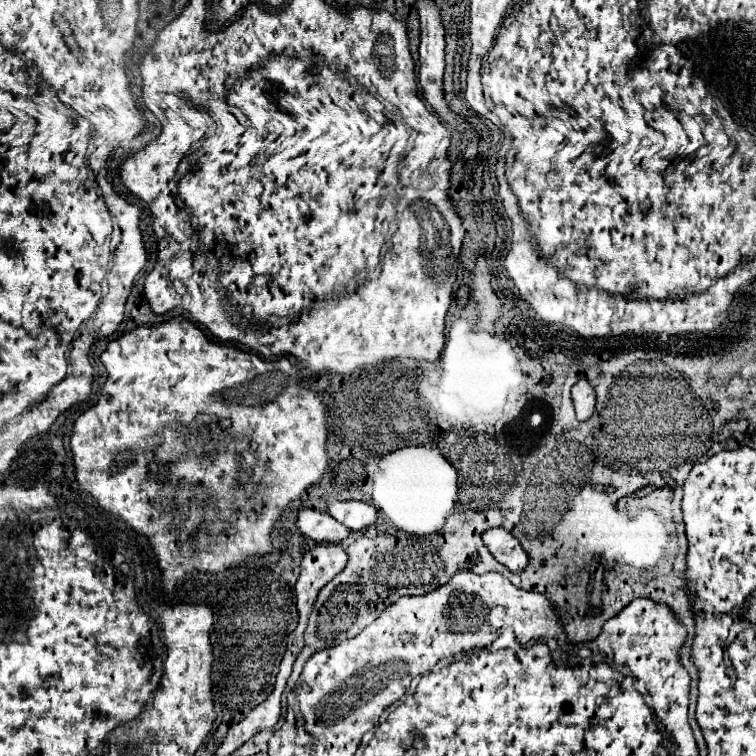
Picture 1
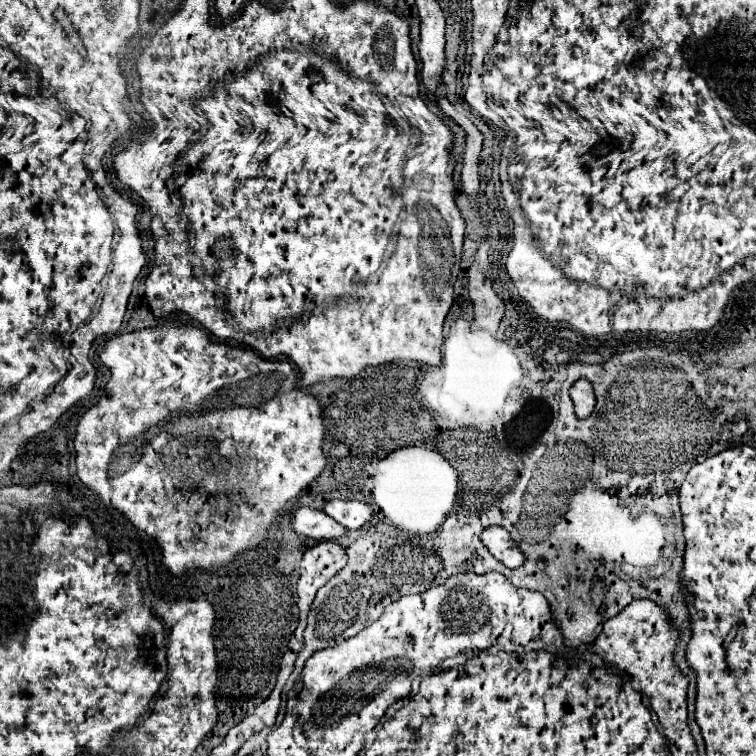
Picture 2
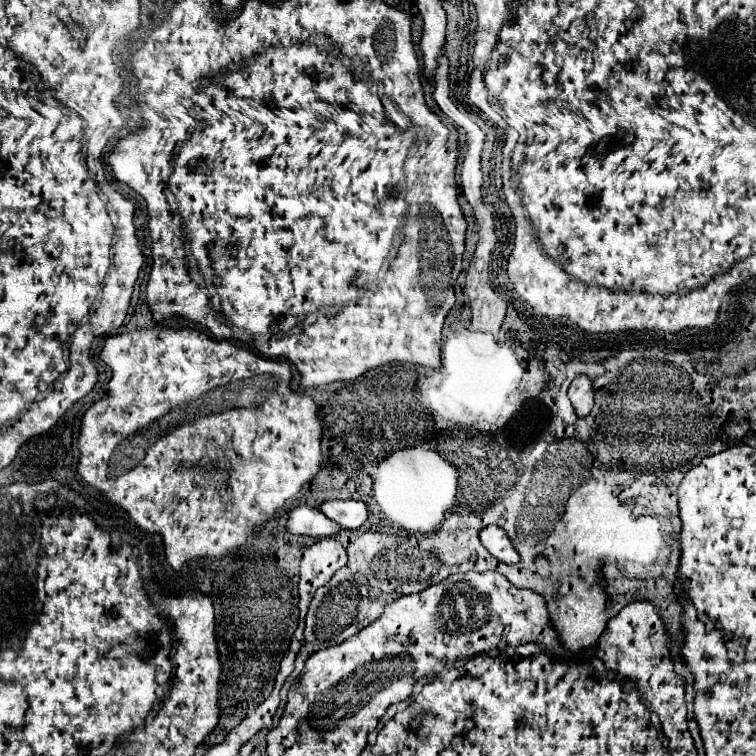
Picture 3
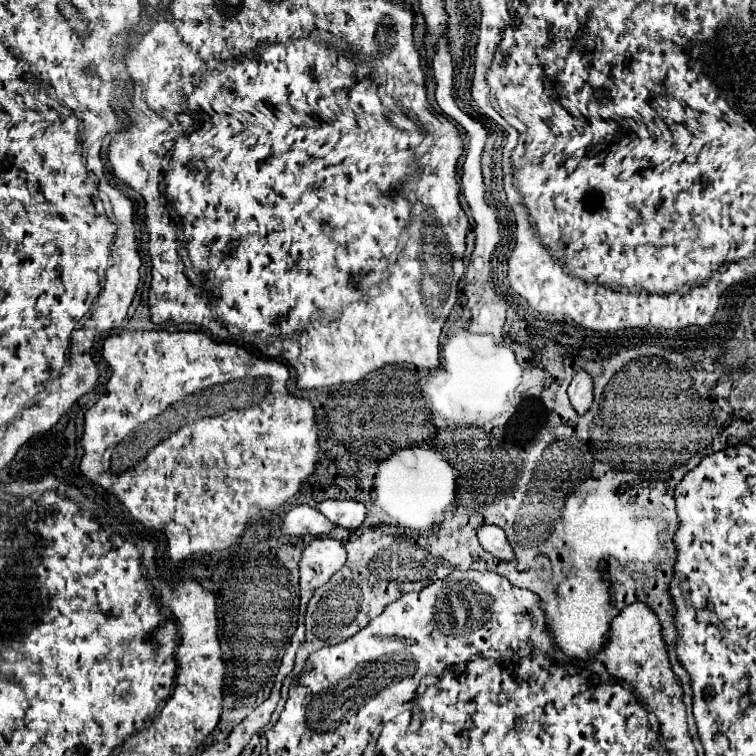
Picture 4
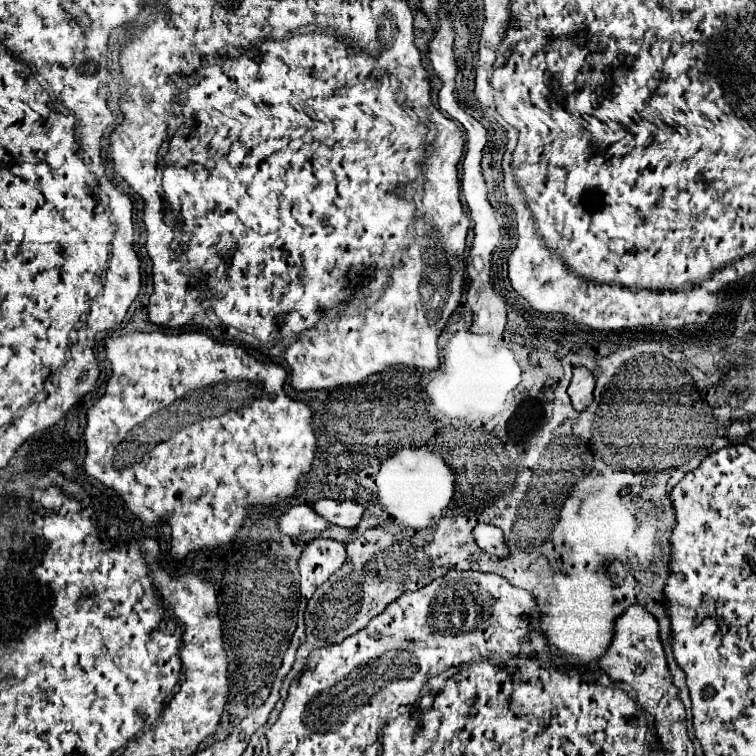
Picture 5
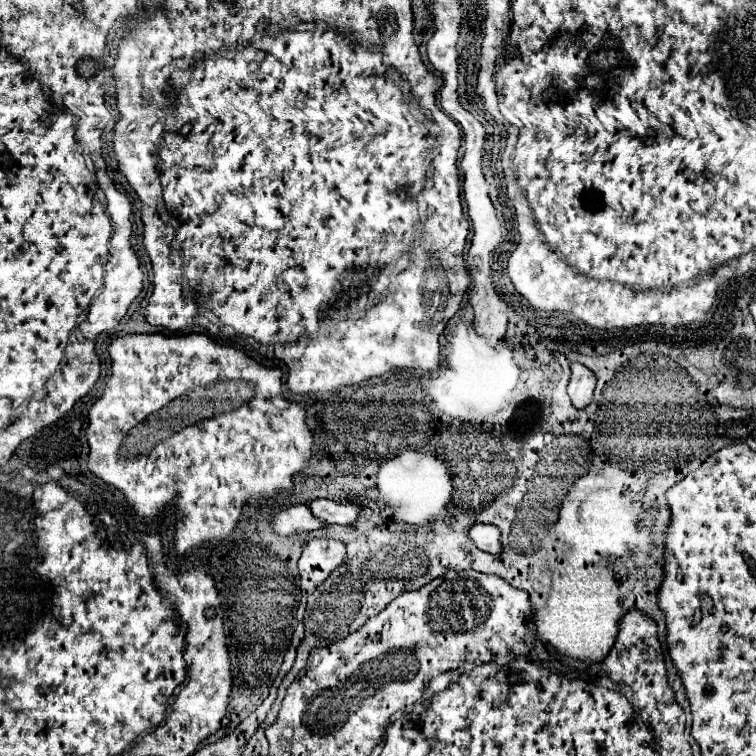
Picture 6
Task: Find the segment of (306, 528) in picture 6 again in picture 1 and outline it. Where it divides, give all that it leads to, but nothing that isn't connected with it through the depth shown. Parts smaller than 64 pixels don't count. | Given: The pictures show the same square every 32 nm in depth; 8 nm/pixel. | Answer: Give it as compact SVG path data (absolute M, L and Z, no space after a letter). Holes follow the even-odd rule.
M310 508L298 510L296 530L316 542L340 542L348 536L348 528L336 522L330 514Z

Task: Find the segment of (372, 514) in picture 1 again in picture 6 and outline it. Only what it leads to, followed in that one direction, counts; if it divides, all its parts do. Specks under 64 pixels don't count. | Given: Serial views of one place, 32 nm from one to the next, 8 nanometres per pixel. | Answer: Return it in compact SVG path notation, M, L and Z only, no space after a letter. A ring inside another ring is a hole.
M312 500L308 502L308 508L312 514L316 514L320 520L324 520L326 524L354 524L356 516L360 514L360 506L352 504L352 502L334 502L334 500Z

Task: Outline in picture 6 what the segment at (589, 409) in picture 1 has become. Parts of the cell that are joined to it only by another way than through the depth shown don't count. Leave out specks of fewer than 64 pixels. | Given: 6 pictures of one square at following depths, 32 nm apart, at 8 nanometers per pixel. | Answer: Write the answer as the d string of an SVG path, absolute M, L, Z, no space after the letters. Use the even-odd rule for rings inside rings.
M570 364L570 382L568 382L568 396L576 408L584 408L592 402L592 392L596 386L596 376L582 364Z

